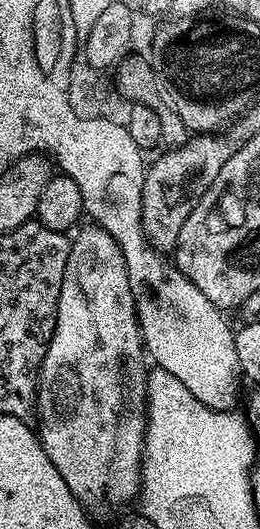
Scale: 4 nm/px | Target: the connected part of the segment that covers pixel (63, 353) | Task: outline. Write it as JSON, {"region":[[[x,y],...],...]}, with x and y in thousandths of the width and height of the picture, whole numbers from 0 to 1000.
{"region":[[[365,423],[312,439],[296,450],[273,452],[254,491],[254,514],[238,522],[238,552],[223,560],[215,584],[215,611],[200,622],[200,639],[169,677],[154,684],[146,713],[138,716],[138,756],[131,762],[131,811],[154,830],[177,862],[192,862],[192,877],[223,885],[223,900],[254,907],[254,922],[269,922],[277,936],[296,941],[312,957],[477,957],[492,947],[519,943],[538,930],[538,868],[554,864],[554,817],[569,809],[569,703],[554,643],[538,635],[538,611],[523,605],[523,577],[508,565],[500,529],[485,522],[485,495],[462,474],[462,465],[423,444]]]}

